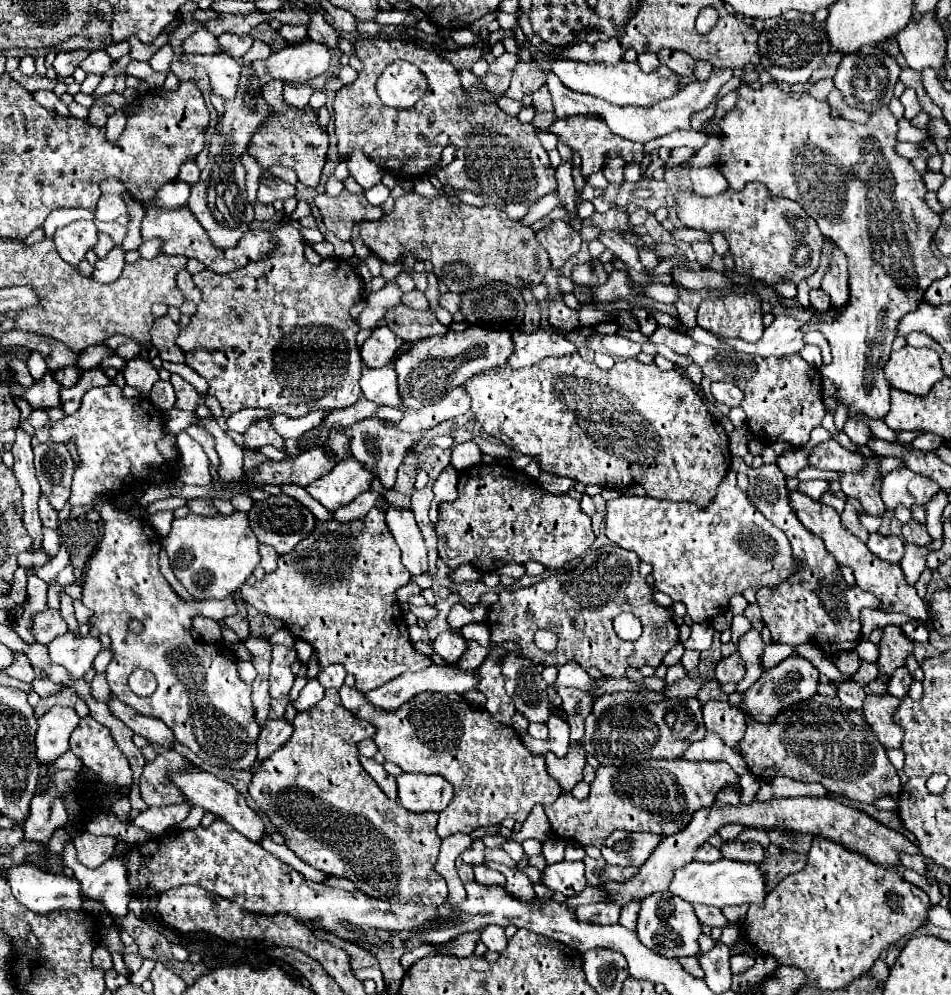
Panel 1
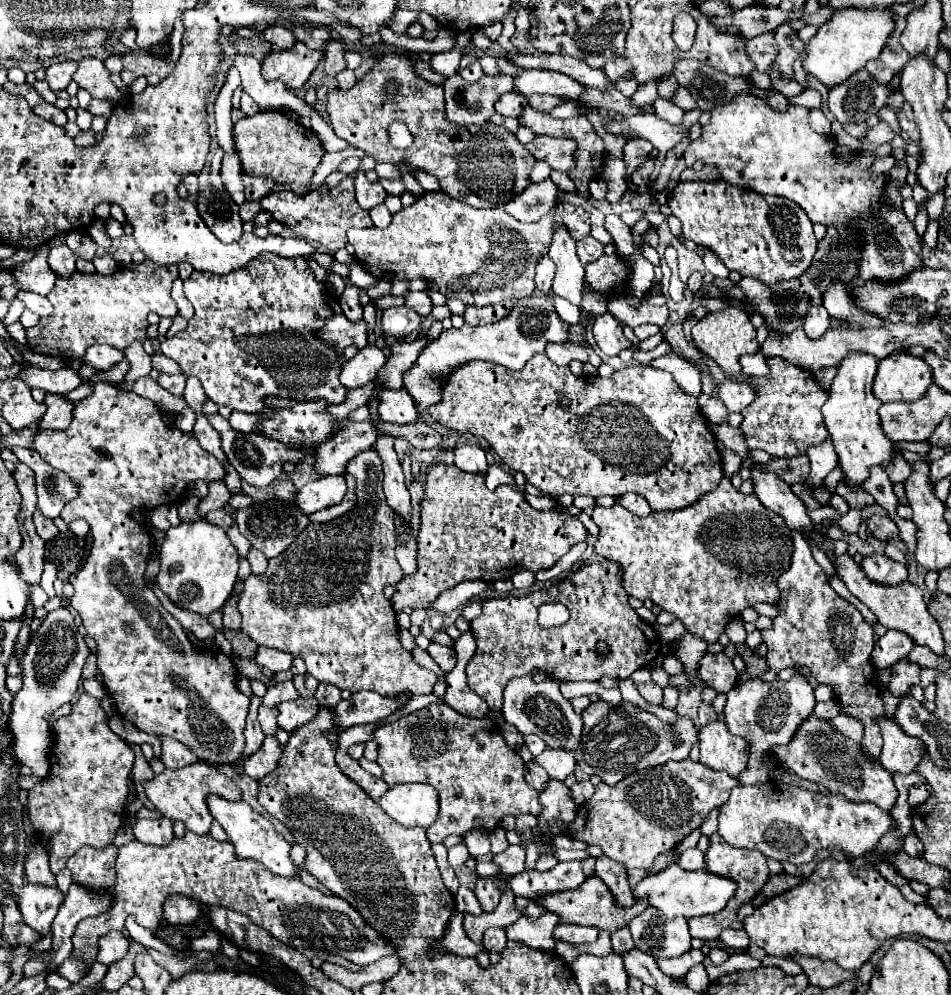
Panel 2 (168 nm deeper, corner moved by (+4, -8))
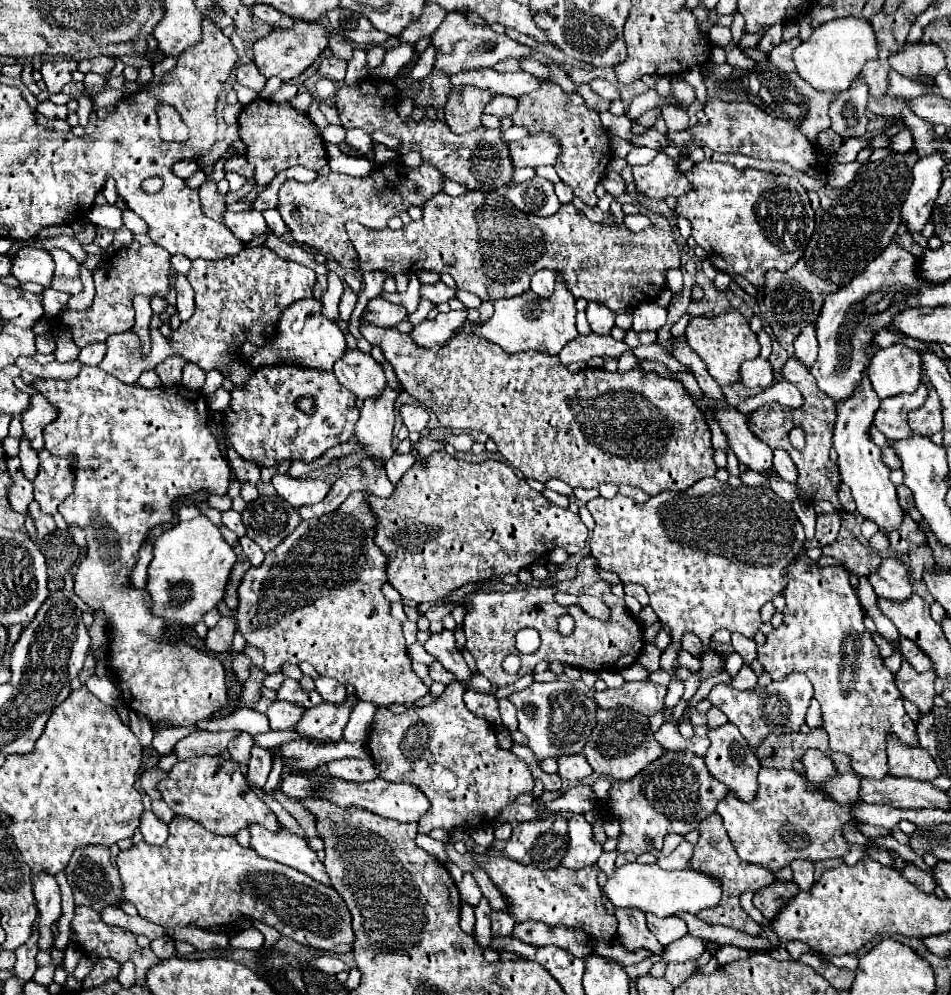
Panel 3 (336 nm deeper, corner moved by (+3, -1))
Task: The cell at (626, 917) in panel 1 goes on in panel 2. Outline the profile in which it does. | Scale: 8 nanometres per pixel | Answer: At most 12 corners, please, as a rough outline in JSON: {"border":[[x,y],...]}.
{"border":[[618,928],[612,934],[612,946],[616,952],[634,948],[630,930]]}

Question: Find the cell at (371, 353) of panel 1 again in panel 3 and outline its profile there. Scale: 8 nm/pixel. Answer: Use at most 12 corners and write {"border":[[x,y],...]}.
{"border":[[347,351],[333,373],[361,401],[387,387],[369,353]]}

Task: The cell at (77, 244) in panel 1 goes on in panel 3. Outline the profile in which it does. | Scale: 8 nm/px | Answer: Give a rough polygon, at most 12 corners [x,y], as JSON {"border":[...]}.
{"border":[[53,249],[51,287],[81,293],[79,263],[63,249]]}

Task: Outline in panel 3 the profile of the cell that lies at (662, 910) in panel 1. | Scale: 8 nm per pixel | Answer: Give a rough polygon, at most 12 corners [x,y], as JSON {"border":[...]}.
{"border":[[647,915],[647,927],[661,945],[687,935],[679,917]]}

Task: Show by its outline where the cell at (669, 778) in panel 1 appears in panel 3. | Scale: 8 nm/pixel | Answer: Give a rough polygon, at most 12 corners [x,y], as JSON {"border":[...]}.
{"border":[[665,751],[613,783],[617,851],[659,851],[729,789],[691,751]]}

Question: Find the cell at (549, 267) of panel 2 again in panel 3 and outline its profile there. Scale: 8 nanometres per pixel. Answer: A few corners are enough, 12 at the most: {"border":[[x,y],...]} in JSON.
{"border":[[541,269],[531,277],[531,291],[549,299],[555,273]]}

